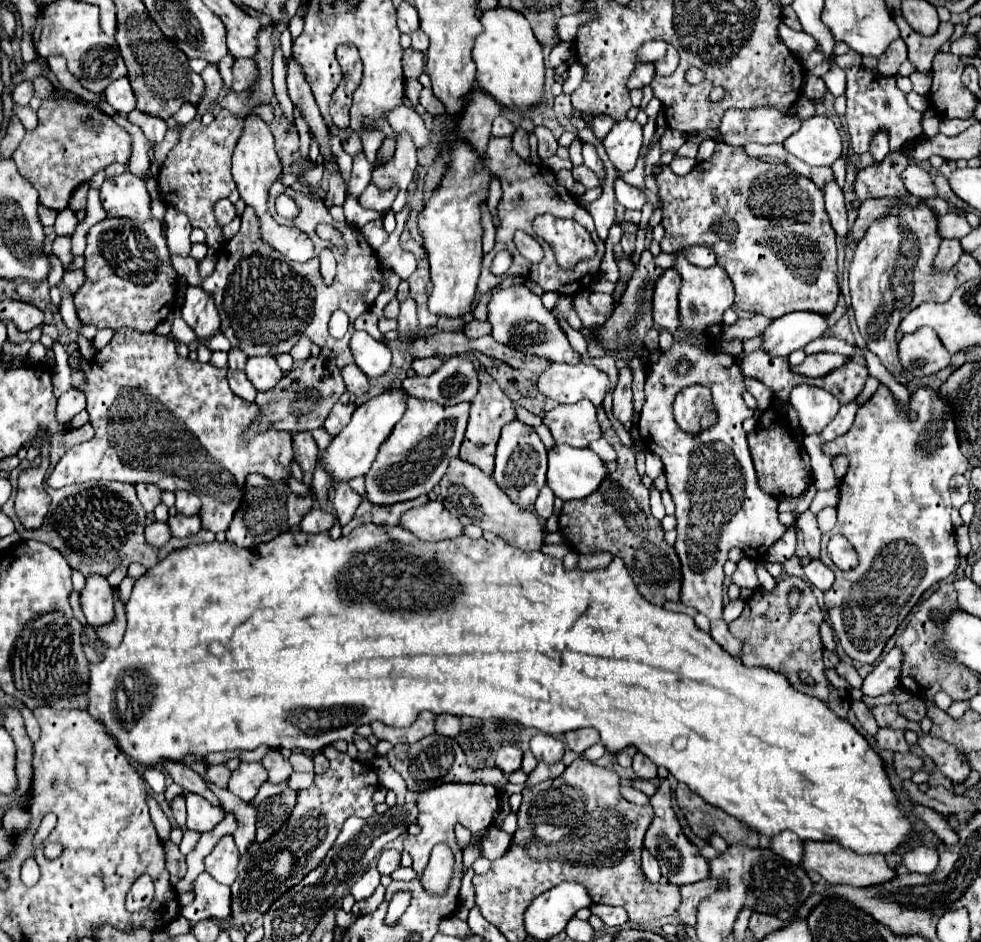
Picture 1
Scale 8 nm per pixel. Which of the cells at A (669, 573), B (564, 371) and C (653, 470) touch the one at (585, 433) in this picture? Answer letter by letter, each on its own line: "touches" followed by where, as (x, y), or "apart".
A: touches (598, 422)
B: touches (579, 401)
C: apart

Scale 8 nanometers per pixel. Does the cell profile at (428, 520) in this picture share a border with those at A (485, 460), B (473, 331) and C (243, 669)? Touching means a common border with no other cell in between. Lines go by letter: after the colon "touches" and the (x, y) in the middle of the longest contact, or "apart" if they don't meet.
A: apart
B: apart
C: touches (425, 540)

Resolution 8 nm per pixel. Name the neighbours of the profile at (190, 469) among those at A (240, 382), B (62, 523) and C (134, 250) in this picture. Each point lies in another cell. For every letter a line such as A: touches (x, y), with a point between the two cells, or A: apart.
A: touches (233, 392)
B: touches (121, 481)
C: touches (134, 328)

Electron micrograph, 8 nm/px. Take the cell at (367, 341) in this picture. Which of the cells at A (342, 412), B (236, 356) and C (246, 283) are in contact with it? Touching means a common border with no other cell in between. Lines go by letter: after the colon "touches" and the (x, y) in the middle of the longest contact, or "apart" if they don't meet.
A: apart
B: apart
C: touches (350, 347)

